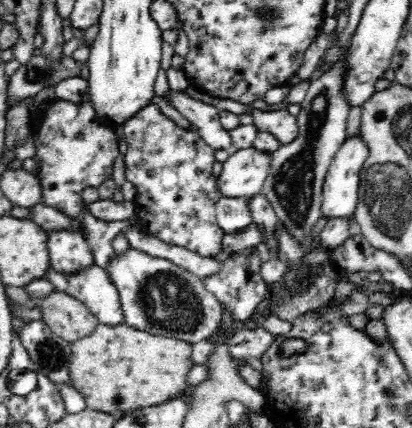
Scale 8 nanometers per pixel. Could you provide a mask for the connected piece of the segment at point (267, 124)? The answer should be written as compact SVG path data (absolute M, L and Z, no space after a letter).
M260 109L249 110L253 116L253 125L258 132L271 134L281 145L291 142L298 133L296 116L287 110L261 111Z

